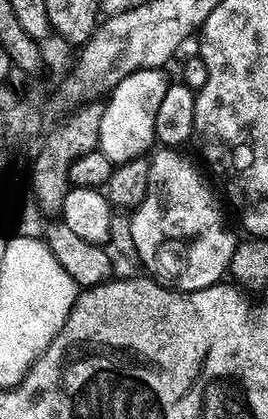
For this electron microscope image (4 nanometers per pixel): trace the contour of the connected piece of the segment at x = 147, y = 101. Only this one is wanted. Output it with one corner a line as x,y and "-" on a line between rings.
146,68
131,72
111,88
99,127
98,147
114,165
145,156
155,144
158,106
172,84
165,68

